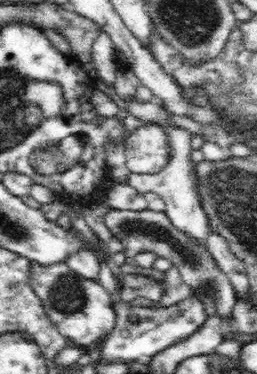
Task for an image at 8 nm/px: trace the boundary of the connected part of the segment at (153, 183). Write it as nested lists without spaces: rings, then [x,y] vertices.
[[[167,127],[171,134],[171,145],[173,148],[171,163],[157,174],[134,173],[128,174],[126,180],[128,185],[136,188],[140,193],[156,193],[159,195],[166,204],[164,213],[181,234],[191,241],[193,246],[201,250],[208,251],[208,236],[212,234],[211,226],[208,222],[208,217],[201,208],[201,201],[199,200],[195,188],[195,176],[191,169],[193,164],[189,160],[188,154],[191,150],[191,133],[178,127]]]

